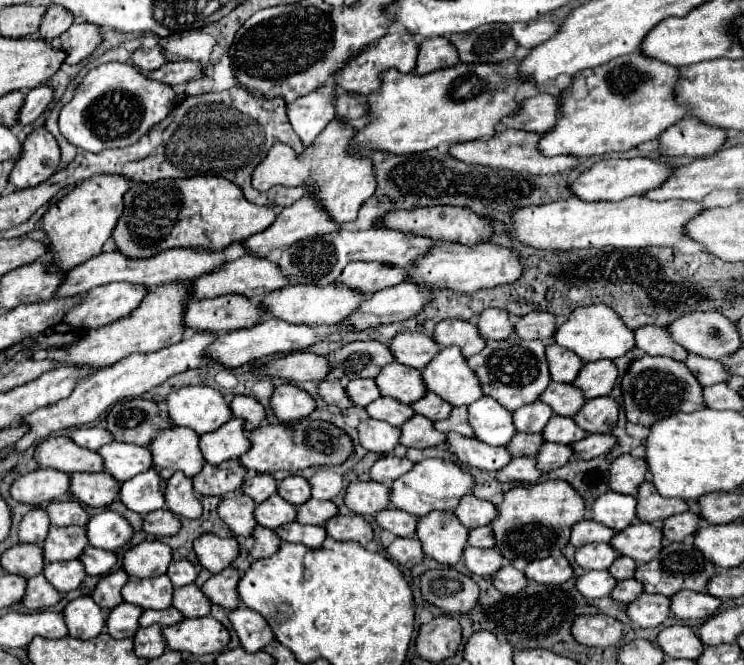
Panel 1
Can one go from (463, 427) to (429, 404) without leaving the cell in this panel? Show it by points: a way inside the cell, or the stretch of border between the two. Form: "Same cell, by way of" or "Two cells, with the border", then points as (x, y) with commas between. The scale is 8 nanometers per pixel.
Two cells, with the border (435, 422), (441, 421), (442, 419), (446, 419), (446, 417), (449, 417), (453, 407)

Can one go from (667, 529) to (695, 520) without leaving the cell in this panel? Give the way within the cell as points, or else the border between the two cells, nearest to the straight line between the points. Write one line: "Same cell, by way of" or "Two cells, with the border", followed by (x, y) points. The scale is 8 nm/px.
Same cell, by way of (672, 536)

